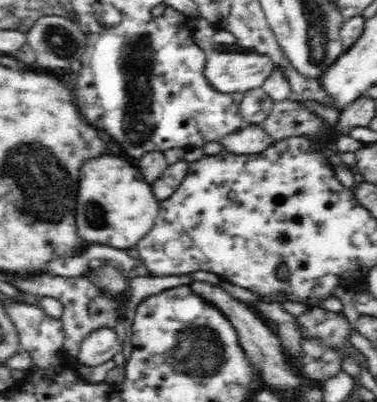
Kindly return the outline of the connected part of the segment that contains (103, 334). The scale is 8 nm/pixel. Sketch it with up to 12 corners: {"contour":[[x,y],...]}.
{"contour":[[110,327],[91,331],[76,363],[97,367],[122,348]]}

